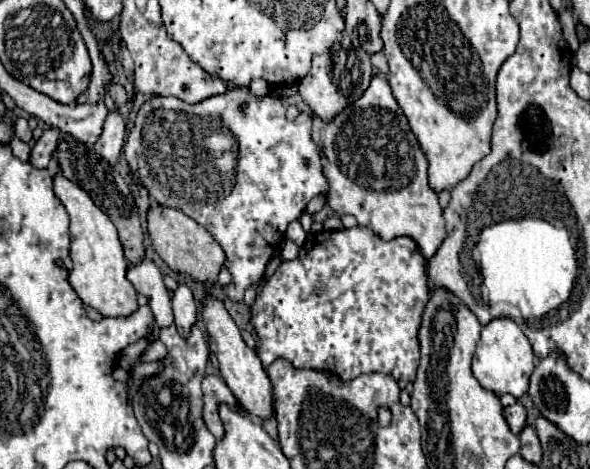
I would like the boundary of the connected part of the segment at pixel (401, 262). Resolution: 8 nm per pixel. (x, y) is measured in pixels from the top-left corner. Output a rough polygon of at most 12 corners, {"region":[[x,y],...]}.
{"region":[[320,231],[250,307],[264,367],[412,383],[426,259]]}

